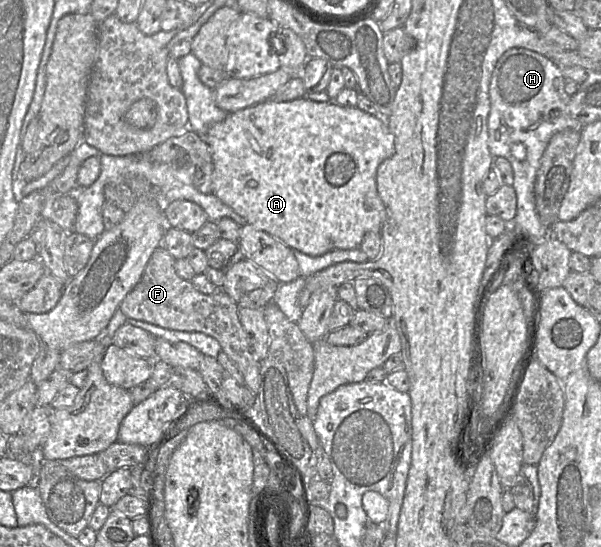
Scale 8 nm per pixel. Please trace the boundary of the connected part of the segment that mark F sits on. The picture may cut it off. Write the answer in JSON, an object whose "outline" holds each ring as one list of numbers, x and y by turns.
{"outline":[[159,245,150,256,140,281,124,297,118,309,127,318,172,330,201,332,213,337,234,362,248,389,257,395,260,362,254,358,248,336,239,321,239,306,222,290,213,294,203,294,196,290,190,281,176,274,174,262,169,252]]}

